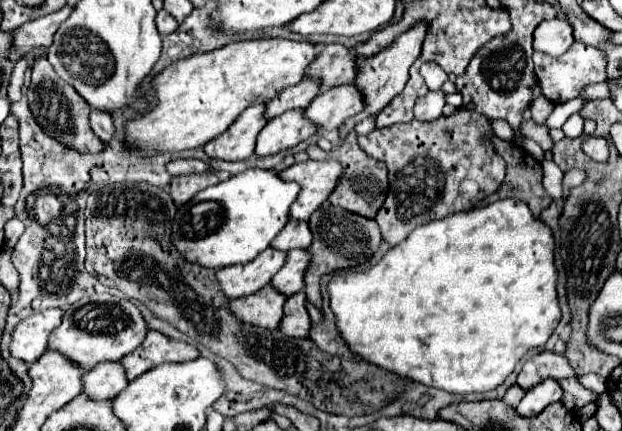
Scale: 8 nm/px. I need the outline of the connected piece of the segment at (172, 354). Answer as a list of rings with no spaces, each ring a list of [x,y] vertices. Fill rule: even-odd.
[[[148,331],[144,343],[126,355],[122,359],[122,365],[128,373],[128,379],[136,379],[138,375],[162,365],[164,361],[176,363],[176,361],[192,361],[198,357],[200,351],[194,345],[166,337],[160,331]]]

